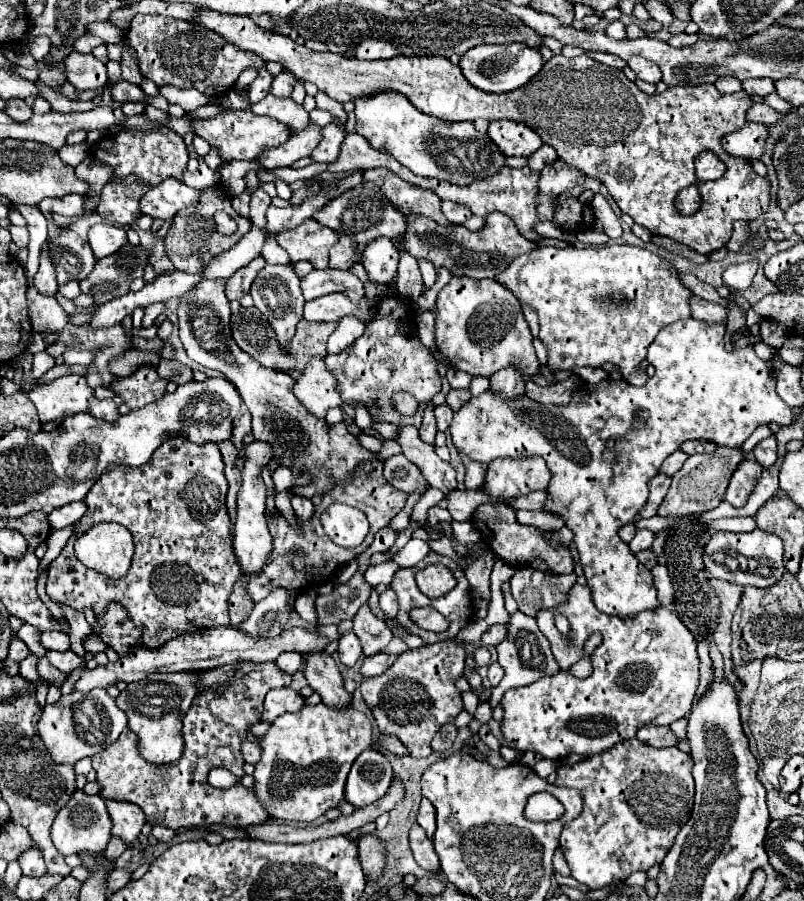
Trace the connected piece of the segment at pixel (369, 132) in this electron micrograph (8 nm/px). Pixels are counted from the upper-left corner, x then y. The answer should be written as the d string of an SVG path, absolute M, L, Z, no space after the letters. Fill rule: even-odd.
M380 92L378 96L356 100L354 114L356 134L364 136L374 150L394 156L418 176L464 186L470 184L470 180L482 180L498 174L506 164L506 156L488 134L480 134L474 128L474 122L442 122L440 118L416 110L408 98L398 92Z

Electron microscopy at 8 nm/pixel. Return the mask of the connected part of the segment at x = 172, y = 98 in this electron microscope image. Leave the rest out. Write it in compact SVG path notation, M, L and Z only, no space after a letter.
M164 86L160 88L160 94L170 102L170 104L180 104L186 112L192 112L200 106L206 106L206 104L214 104L216 98L206 98L202 96L202 92L198 90L178 90L178 88L172 88L172 86Z

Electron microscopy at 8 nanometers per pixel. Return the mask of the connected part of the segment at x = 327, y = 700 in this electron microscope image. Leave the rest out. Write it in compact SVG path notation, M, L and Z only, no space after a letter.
M314 652L306 658L306 680L322 696L322 702L334 710L352 706L352 694L344 690L342 674L332 656Z

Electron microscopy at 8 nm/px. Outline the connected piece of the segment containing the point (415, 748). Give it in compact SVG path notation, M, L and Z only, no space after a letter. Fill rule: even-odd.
M444 640L416 650L398 654L396 662L380 676L364 678L360 684L362 698L376 718L380 734L396 736L412 758L426 758L432 754L432 738L440 726L454 722L462 710L462 698L456 690L456 680L464 672L466 646L464 642Z

